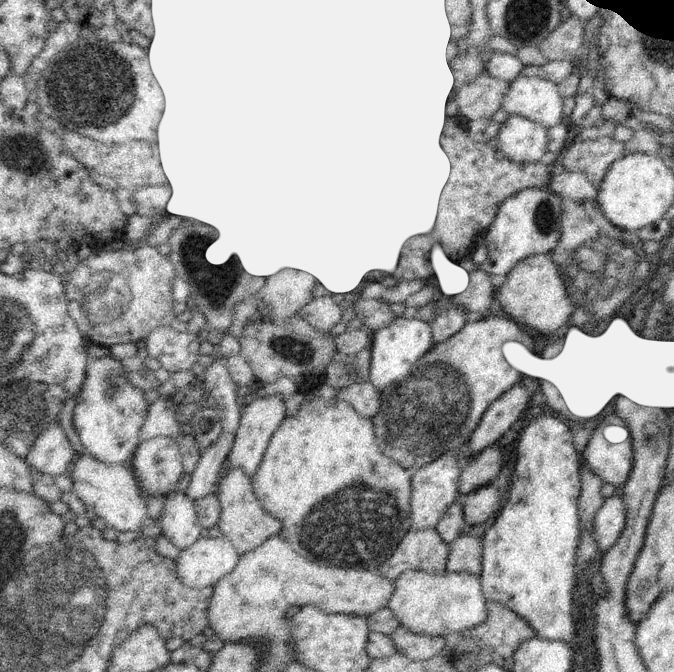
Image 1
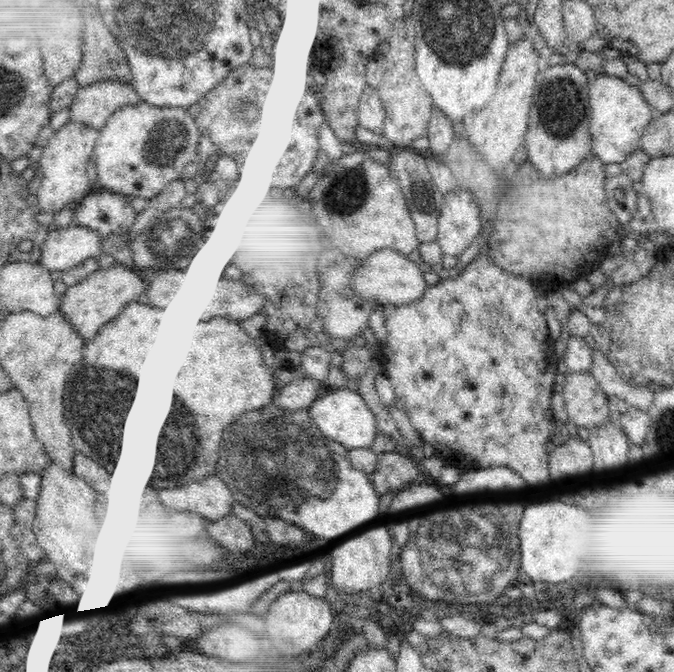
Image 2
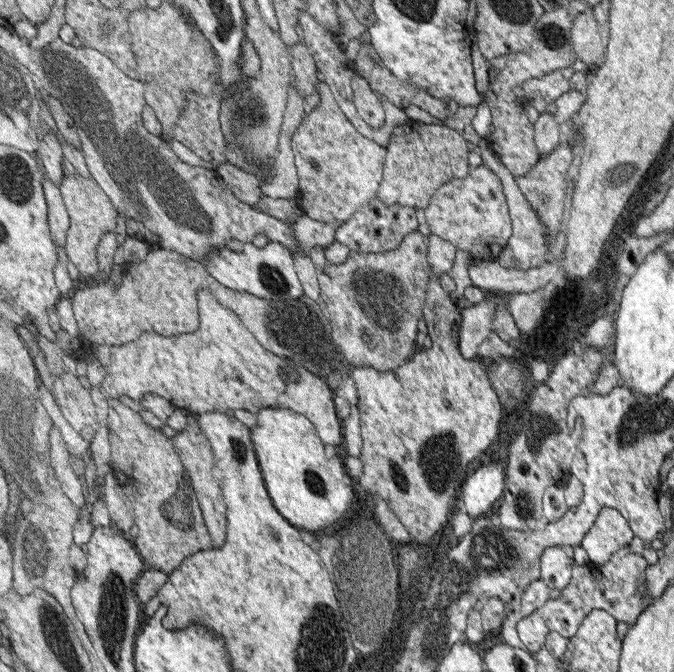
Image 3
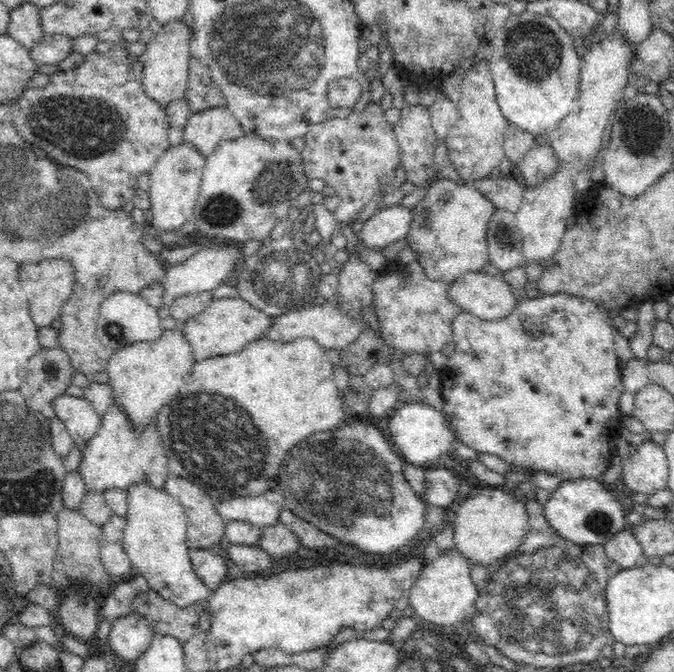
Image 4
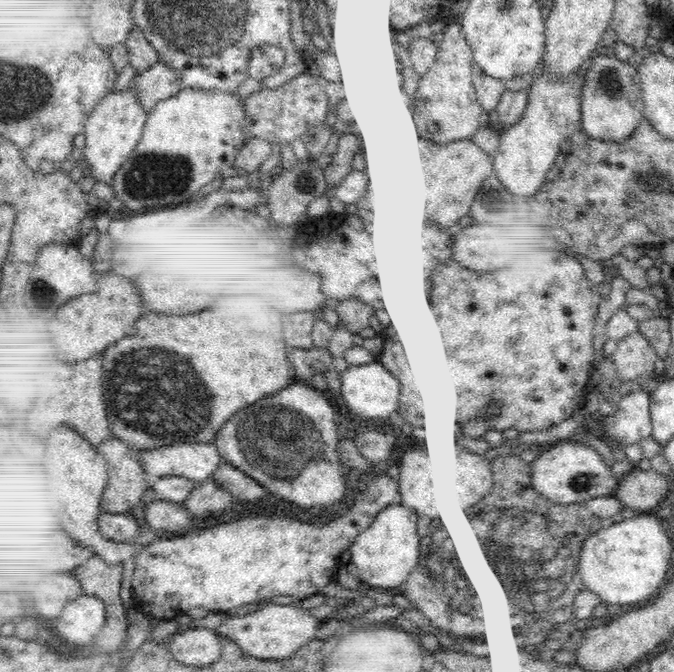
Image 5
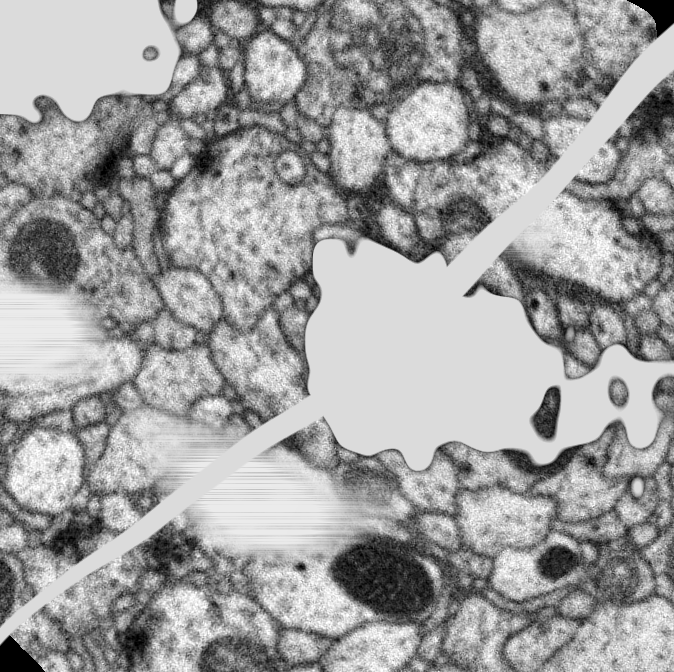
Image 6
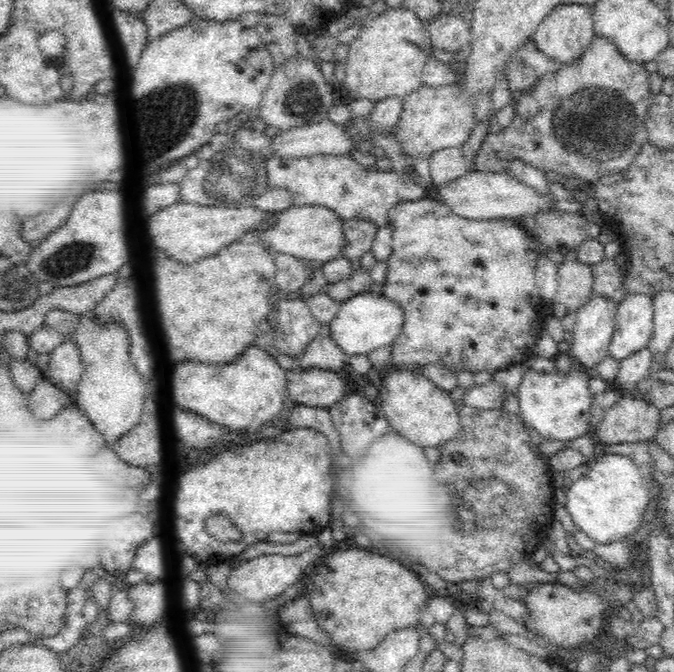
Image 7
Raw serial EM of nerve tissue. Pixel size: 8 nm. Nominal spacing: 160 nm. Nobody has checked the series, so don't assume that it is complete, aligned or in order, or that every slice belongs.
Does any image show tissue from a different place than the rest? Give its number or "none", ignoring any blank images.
3

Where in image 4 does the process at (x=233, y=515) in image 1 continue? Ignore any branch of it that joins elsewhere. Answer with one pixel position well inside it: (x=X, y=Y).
(x=225, y=327)

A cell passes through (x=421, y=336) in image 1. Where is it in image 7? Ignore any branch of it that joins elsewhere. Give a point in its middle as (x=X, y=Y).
(x=366, y=321)

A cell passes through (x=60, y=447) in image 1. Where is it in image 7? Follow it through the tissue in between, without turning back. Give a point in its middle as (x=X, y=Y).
(x=166, y=13)

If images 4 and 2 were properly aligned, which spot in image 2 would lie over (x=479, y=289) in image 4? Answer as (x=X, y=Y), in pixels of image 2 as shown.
(x=411, y=260)

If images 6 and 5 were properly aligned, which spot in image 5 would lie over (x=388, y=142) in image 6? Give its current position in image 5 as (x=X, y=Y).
(x=413, y=495)

